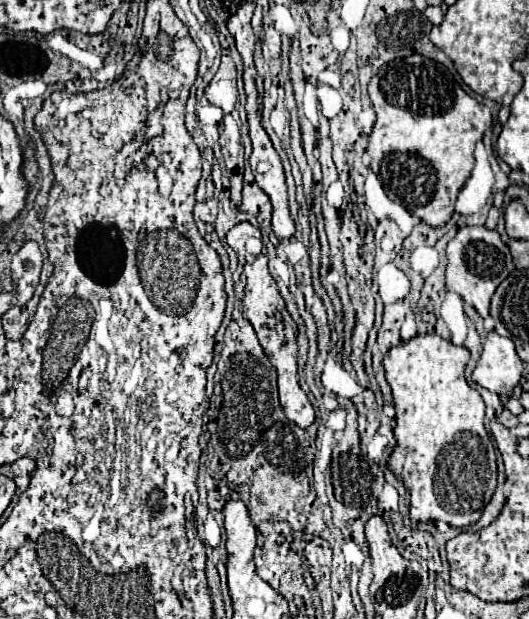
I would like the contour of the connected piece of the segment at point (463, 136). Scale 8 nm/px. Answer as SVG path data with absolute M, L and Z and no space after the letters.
M422 55L394 59L382 65L382 69L368 83L368 95L378 117L366 149L372 157L372 171L380 177L384 191L392 201L404 205L412 215L432 227L444 225L454 213L458 191L474 169L474 145L492 125L490 109L470 97L444 65Z

